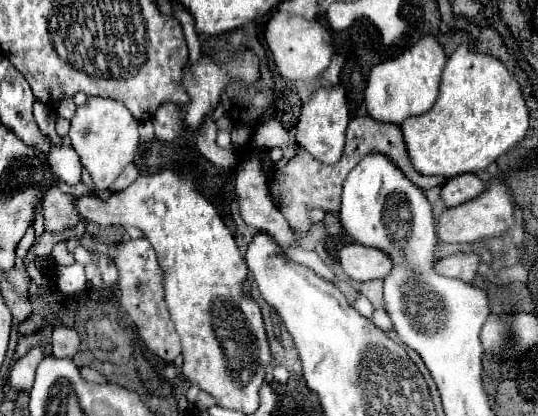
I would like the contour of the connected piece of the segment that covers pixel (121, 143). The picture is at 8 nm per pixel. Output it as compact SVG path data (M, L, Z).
M87 98L87 104L79 106L73 120L69 138L75 152L81 158L83 168L89 172L97 190L109 190L109 186L117 180L125 166L133 164L139 144L139 122L125 108L123 102L115 102L111 98Z

